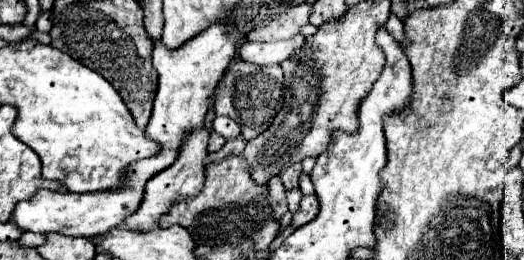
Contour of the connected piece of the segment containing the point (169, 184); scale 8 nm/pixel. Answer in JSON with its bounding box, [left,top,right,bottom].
[118,127,208,231]

